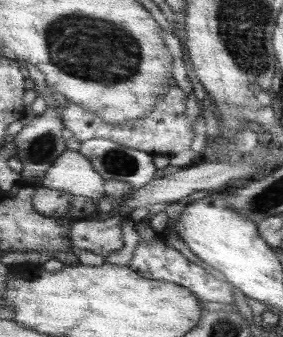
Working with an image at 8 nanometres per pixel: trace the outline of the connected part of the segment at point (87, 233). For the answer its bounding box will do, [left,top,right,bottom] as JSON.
[68,213,126,255]

